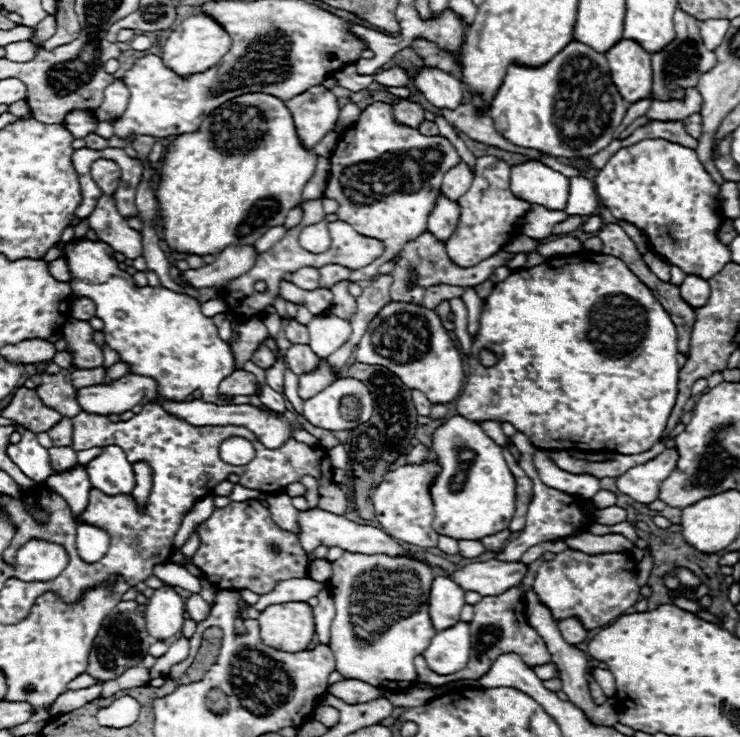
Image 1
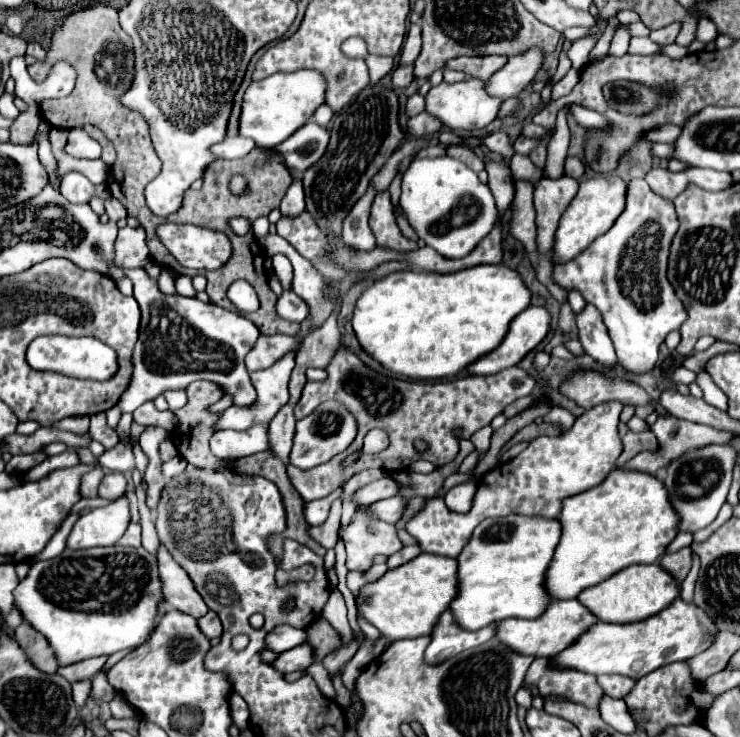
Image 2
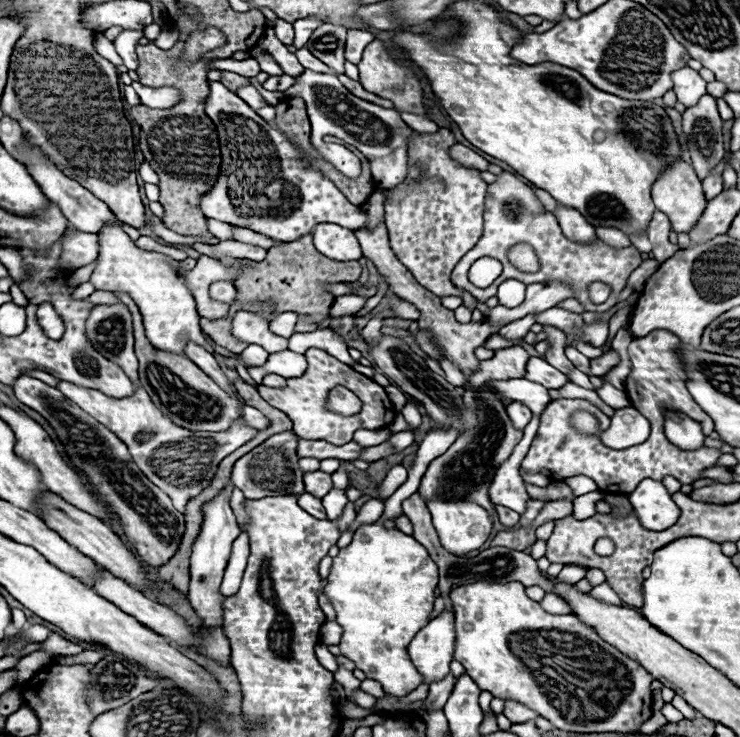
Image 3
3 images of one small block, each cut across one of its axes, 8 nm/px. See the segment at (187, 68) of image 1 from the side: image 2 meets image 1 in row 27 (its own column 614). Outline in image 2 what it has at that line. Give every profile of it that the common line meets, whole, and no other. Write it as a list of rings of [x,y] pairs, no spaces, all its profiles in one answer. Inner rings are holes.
[[[598,176],[580,182],[578,194],[572,198],[568,208],[564,210],[558,228],[554,232],[554,246],[552,246],[552,262],[562,264],[572,258],[576,258],[582,250],[586,250],[598,236],[602,236],[614,220],[624,210],[624,198],[626,198],[626,182],[618,176]]]

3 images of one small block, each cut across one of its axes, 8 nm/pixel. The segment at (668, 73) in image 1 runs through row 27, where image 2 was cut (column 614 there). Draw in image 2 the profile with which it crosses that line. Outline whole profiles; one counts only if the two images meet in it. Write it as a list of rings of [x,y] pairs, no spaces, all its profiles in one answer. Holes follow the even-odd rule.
[[[598,676],[598,684],[604,688],[604,692],[612,698],[624,698],[632,686],[636,684],[634,678],[624,678],[624,676]]]

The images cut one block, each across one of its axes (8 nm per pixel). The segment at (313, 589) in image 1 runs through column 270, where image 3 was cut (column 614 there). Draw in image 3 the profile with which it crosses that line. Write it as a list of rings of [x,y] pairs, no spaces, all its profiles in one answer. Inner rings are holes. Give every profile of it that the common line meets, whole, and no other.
[[[602,582],[602,584],[594,586],[594,588],[590,590],[590,594],[592,594],[594,598],[602,600],[602,602],[608,602],[608,604],[614,604],[617,606],[622,605],[621,599],[616,596],[616,592],[612,590],[612,586],[610,586],[608,582]]]

